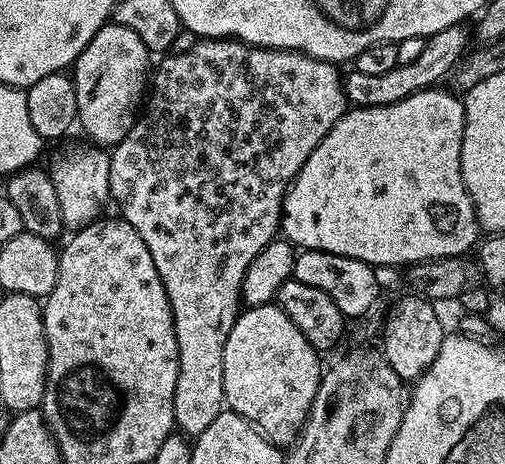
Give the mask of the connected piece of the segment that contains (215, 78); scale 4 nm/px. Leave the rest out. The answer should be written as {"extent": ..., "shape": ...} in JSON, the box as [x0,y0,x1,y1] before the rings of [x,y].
{"extent":[109,38,347,436],"shape":[[[203,38],[194,41],[190,50],[166,53],[158,62],[161,63],[158,66],[156,63],[152,71],[147,97],[139,117],[109,154],[109,193],[112,201],[117,201],[117,206],[121,209],[118,210],[120,217],[129,222],[131,228],[139,232],[143,244],[147,244],[147,252],[151,252],[151,260],[155,260],[155,272],[159,272],[159,280],[163,280],[163,288],[167,292],[167,300],[171,304],[175,320],[175,340],[179,344],[179,376],[175,384],[173,421],[182,435],[196,436],[211,424],[211,420],[215,420],[215,416],[221,414],[225,406],[223,348],[243,306],[243,276],[251,260],[255,260],[255,256],[263,252],[266,244],[278,237],[285,191],[289,189],[293,177],[301,171],[303,164],[307,164],[307,156],[311,156],[311,152],[319,148],[323,136],[327,136],[327,132],[331,132],[331,128],[335,128],[335,124],[346,114],[347,101],[342,86],[342,71],[337,71],[340,69],[334,63],[300,54],[297,50],[268,50],[262,46],[249,46],[235,38]]]}

